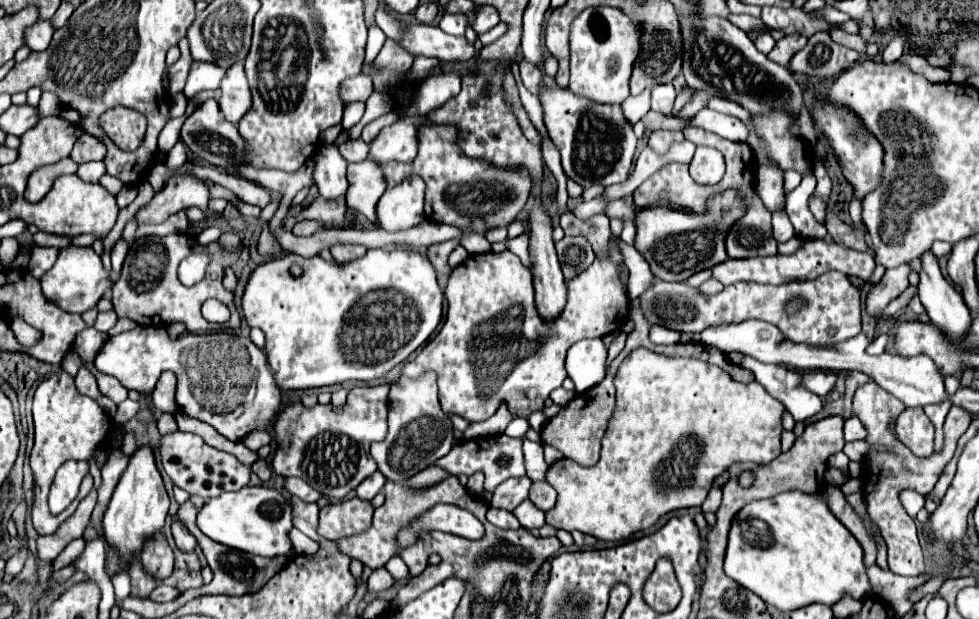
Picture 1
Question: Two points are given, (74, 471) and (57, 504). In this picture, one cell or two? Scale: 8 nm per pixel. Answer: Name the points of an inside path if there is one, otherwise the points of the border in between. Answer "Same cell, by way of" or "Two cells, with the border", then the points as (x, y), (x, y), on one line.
Same cell, by way of (62, 488)

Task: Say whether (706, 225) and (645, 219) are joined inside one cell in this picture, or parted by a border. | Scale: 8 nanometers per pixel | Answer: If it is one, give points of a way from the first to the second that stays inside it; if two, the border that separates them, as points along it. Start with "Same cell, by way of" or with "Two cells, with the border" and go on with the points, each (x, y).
Same cell, by way of (675, 223)

